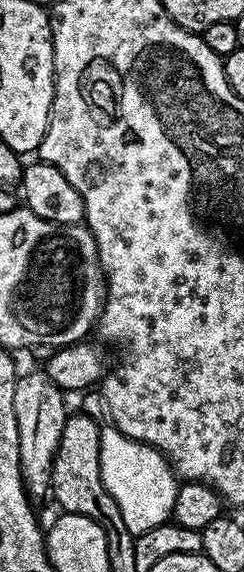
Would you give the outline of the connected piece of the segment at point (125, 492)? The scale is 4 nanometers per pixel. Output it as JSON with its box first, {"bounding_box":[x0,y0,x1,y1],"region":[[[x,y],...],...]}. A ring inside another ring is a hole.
{"bounding_box":[100,423,178,537],"region":[[[111,423],[100,427],[100,470],[106,491],[118,503],[122,511],[122,523],[133,537],[141,537],[146,531],[165,524],[172,517],[176,502],[178,478],[170,462],[152,445],[122,435]]]}

